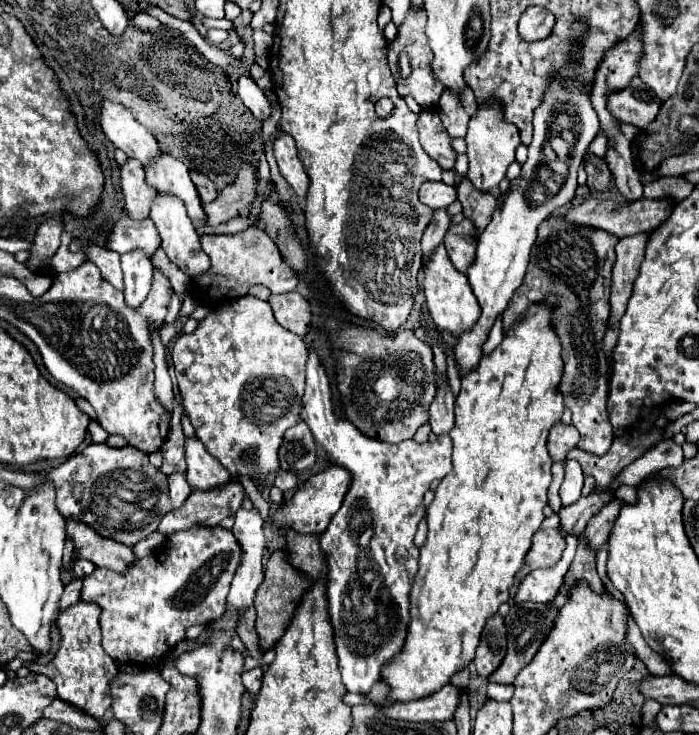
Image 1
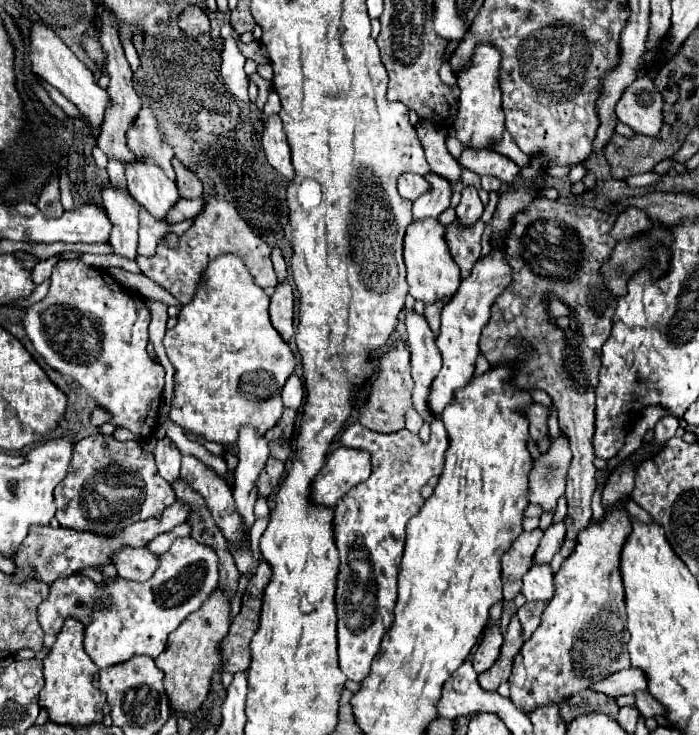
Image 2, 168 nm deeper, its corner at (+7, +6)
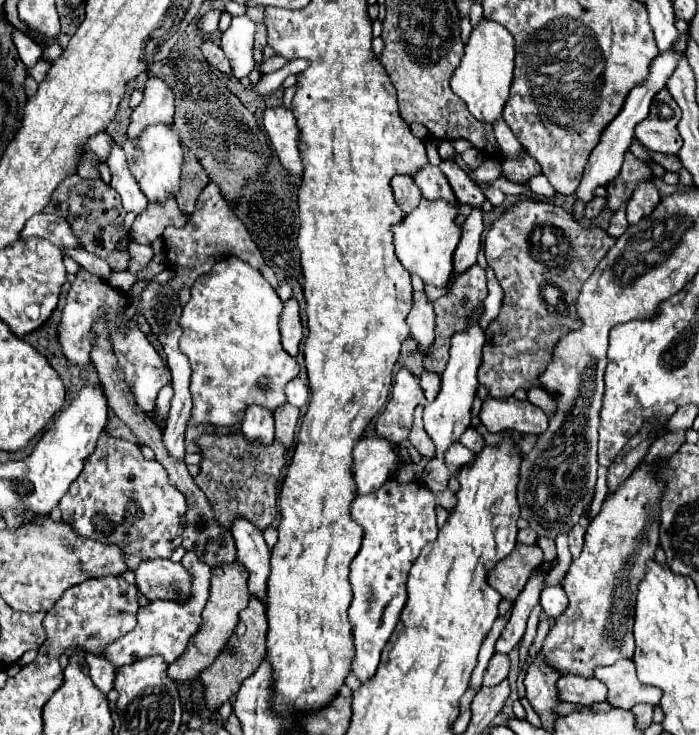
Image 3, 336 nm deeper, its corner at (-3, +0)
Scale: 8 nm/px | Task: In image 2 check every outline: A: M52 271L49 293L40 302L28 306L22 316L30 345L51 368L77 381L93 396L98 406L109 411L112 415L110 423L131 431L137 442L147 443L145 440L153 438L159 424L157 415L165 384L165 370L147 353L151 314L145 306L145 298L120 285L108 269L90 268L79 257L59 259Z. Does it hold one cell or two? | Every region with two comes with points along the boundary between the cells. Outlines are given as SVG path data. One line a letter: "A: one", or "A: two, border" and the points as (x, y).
A: one

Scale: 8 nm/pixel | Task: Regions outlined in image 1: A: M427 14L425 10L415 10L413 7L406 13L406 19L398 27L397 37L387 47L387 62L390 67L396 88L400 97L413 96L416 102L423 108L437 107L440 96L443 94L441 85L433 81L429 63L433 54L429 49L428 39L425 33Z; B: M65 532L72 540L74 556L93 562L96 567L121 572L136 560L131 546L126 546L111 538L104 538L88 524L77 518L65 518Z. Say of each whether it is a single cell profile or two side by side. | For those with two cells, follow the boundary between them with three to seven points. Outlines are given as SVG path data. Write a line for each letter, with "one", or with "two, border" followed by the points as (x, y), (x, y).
A: one
B: one

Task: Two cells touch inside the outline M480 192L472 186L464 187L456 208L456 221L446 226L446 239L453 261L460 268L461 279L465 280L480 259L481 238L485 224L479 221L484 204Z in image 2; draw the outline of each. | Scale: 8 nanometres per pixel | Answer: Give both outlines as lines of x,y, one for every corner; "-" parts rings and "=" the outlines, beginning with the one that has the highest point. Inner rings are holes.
475,187
463,188
459,205
456,208
458,227
467,230
480,220
484,210
484,204
480,197
480,192
=
457,221
446,226
446,239
453,261
460,268
461,279
465,280
480,259
481,238
485,224
477,221
472,228
463,230

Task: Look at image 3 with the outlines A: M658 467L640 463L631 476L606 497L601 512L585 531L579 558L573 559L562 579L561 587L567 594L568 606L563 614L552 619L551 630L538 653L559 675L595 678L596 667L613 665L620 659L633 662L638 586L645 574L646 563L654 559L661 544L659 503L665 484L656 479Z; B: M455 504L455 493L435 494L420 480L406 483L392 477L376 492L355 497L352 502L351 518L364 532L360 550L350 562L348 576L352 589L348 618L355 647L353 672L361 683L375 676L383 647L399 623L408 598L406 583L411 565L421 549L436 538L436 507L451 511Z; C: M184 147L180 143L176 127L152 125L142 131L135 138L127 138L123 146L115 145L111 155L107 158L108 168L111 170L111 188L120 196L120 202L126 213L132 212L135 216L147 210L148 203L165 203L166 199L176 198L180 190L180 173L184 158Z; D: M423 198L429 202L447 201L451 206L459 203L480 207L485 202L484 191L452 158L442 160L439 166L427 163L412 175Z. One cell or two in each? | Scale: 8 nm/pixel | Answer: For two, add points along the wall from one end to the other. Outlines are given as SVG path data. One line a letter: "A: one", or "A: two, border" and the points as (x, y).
A: one
B: one
C: two, border (120, 146), (125, 155), (127, 169), (148, 202)
D: two, border (438, 166), (446, 177), (458, 203)

